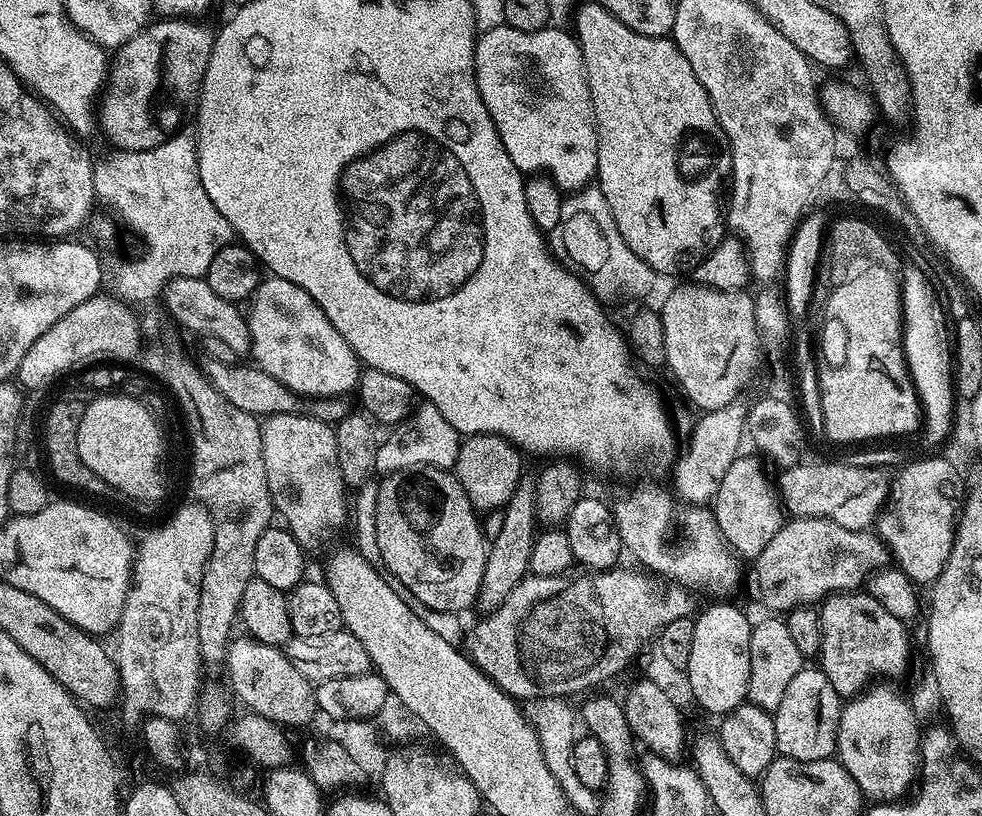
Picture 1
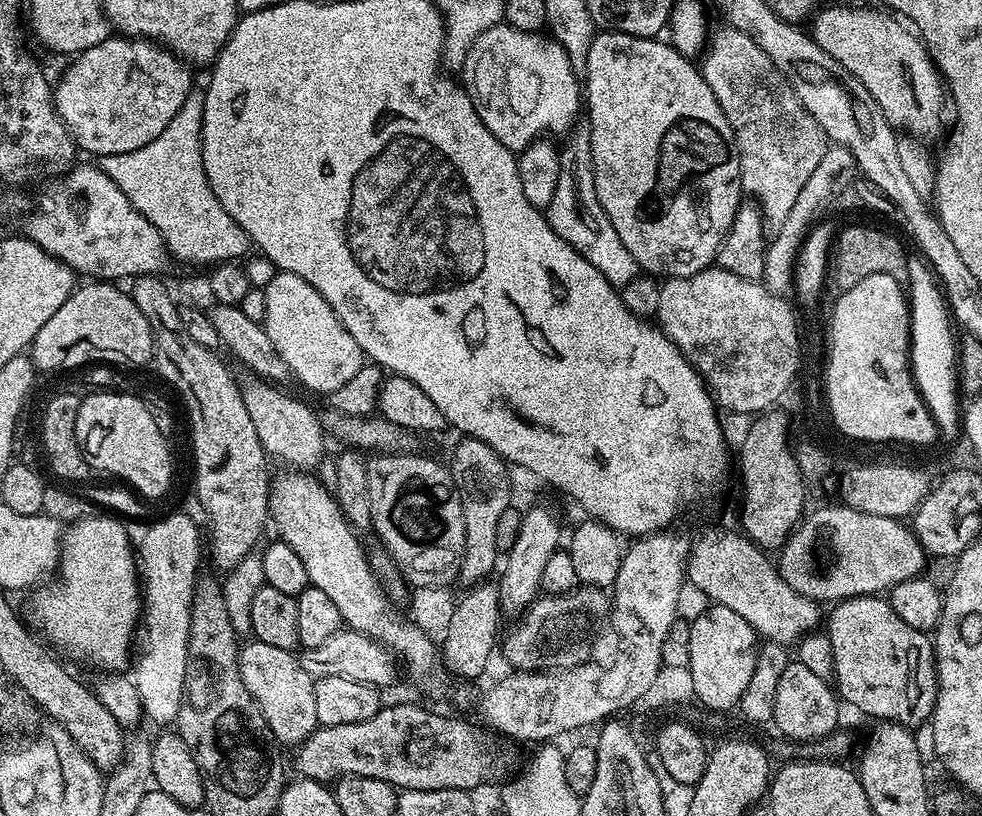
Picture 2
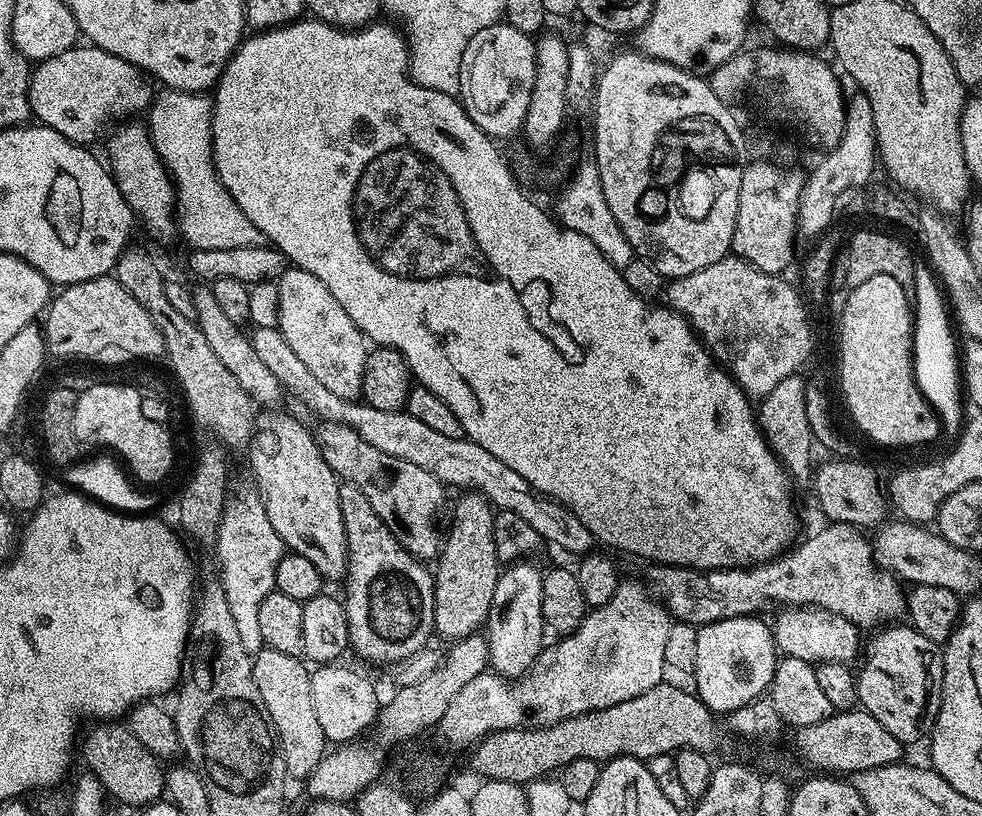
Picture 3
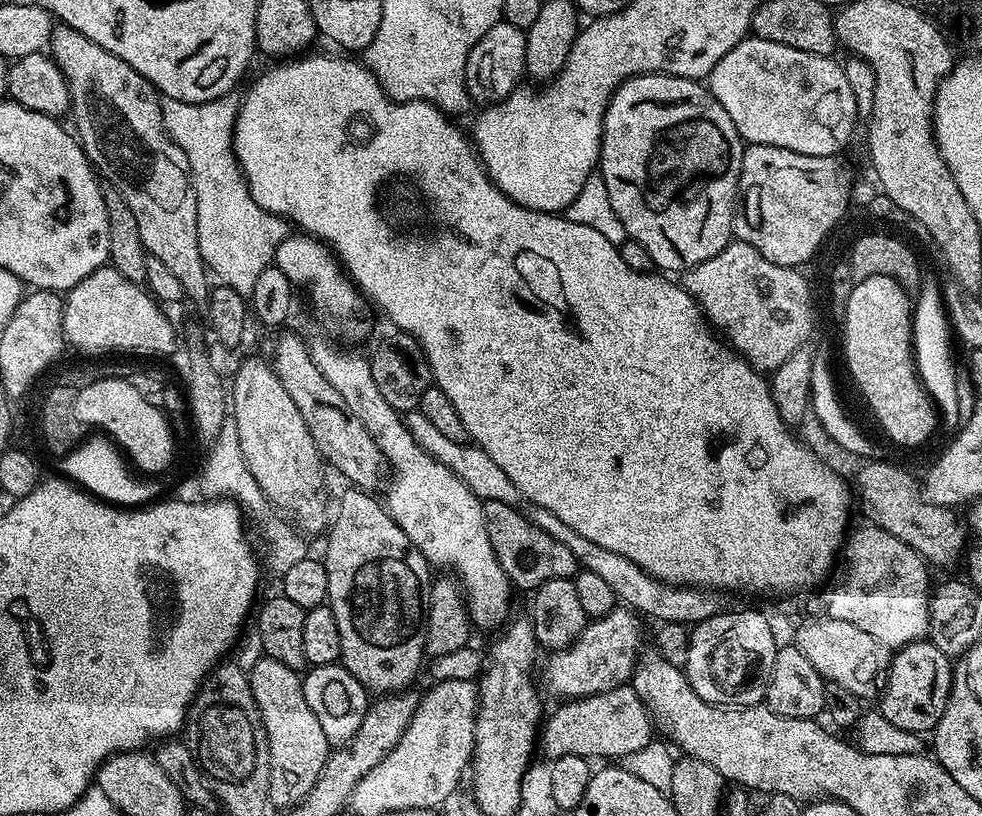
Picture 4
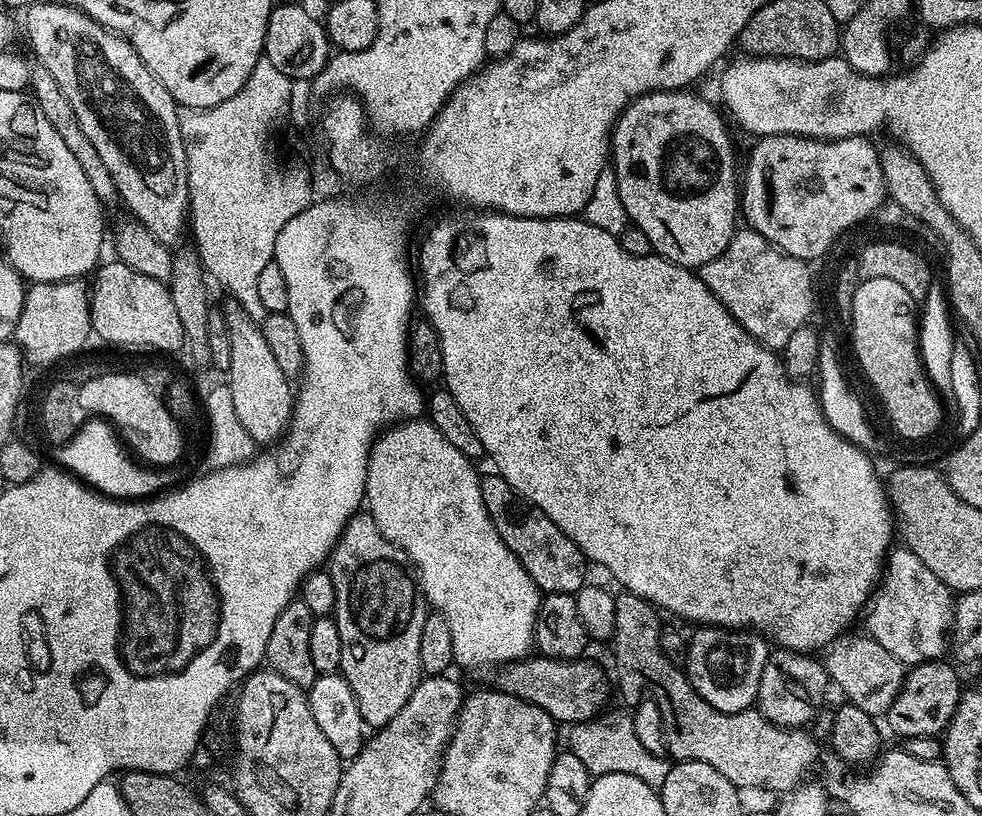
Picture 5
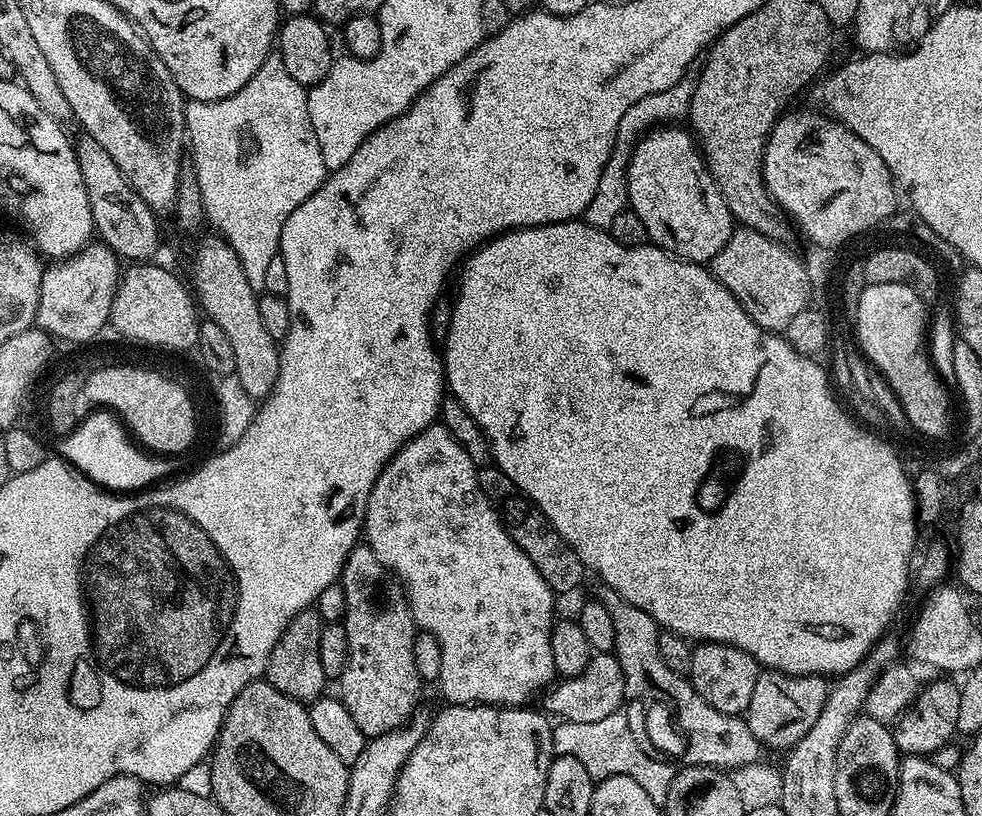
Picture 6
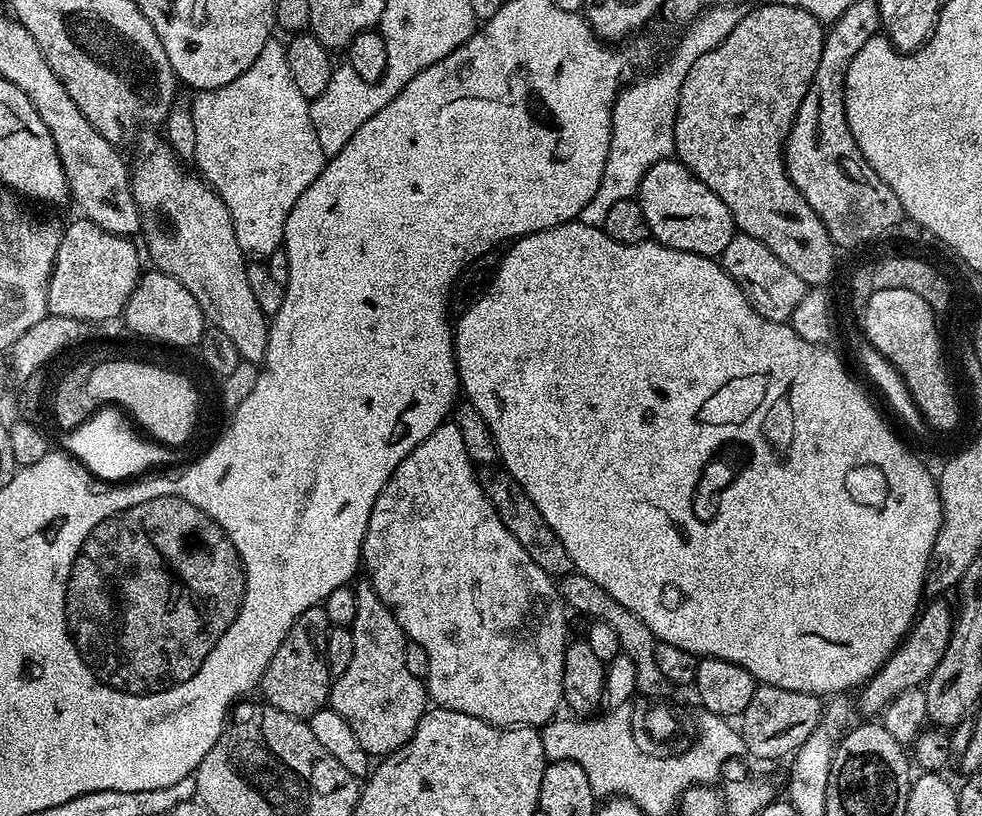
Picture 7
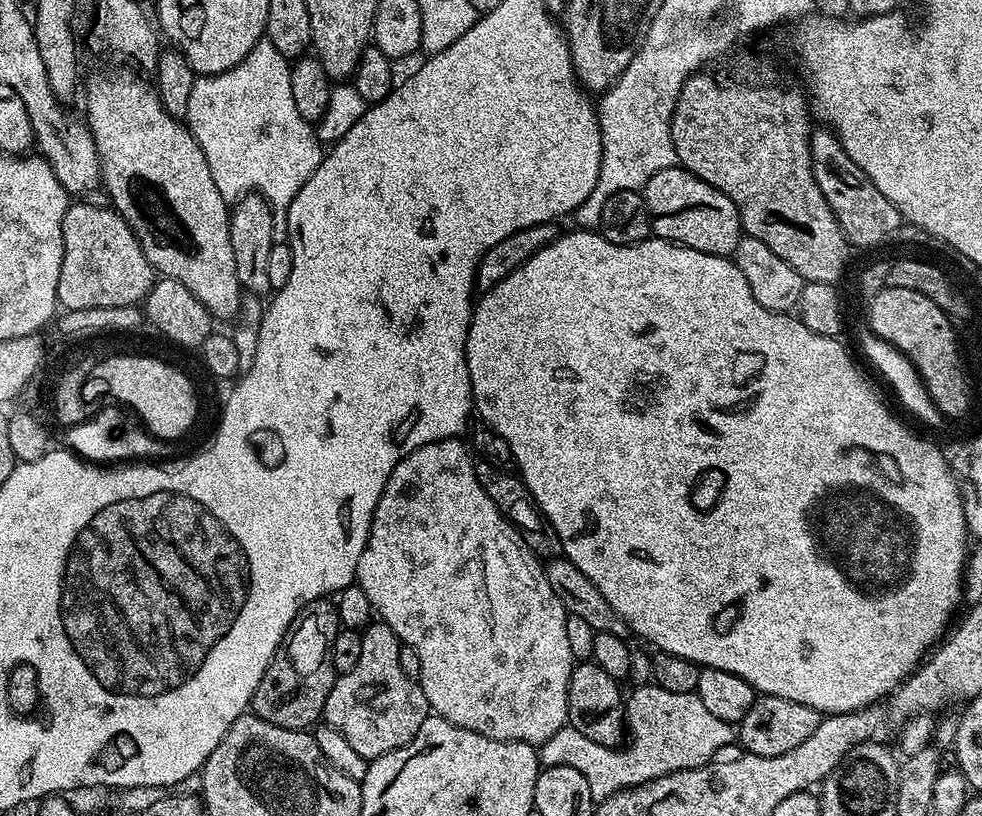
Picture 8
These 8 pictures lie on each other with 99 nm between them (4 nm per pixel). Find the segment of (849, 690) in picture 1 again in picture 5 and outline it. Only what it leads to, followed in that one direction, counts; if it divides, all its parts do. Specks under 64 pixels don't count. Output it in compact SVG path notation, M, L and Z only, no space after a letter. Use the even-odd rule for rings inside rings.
M944 658L928 660L924 664L907 669L898 698L894 698L894 702L886 714L886 721L888 720L889 726L900 735L900 738L940 736L947 729L948 723L954 718L962 695L960 676L955 670L957 671Z

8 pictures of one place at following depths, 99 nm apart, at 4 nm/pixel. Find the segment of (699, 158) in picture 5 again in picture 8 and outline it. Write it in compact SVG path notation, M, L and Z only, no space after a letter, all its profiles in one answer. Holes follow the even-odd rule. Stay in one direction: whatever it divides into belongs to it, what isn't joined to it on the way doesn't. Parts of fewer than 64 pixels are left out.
M682 167L658 170L642 189L646 210L652 218L653 233L661 240L683 244L706 254L731 257L742 235L740 215L726 194L714 190L702 178Z

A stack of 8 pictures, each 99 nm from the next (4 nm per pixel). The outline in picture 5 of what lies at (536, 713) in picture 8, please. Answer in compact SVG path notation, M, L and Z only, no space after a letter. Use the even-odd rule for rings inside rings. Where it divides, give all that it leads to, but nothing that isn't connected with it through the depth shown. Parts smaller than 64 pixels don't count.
M413 418L397 423L387 430L381 431L376 437L376 443L372 445L372 452L368 455L368 473L366 474L366 486L364 487L364 499L366 501L366 512L374 518L378 530L390 542L394 542L409 556L412 564L416 568L416 574L420 577L420 588L424 592L424 599L446 622L450 625L450 638L454 638L454 661L464 668L484 668L491 670L502 664L510 664L513 660L525 659L533 651L536 639L536 615L538 606L542 599L542 593L537 588L536 583L526 574L522 562L502 542L498 530L494 530L494 522L490 522L490 514L486 514L486 502L482 502L482 490L480 489L481 473L476 472L477 465L462 454L462 450L457 450L427 418Z

